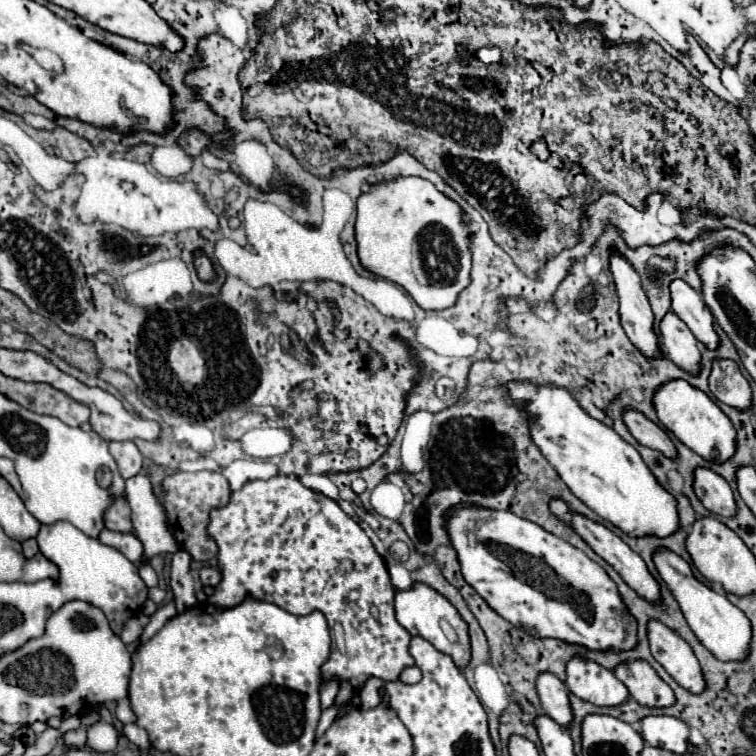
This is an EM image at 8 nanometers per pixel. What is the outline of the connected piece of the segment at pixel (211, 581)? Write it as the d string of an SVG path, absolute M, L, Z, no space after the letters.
M203 567L199 577L201 577L203 585L211 585L211 587L215 587L221 581L221 573L217 567Z

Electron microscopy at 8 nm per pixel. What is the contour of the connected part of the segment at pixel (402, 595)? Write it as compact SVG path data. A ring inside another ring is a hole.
M413 583L409 589L399 589L395 593L395 615L397 615L397 621L411 633L411 635L419 635L423 637L425 641L429 641L437 651L449 655L455 665L463 671L469 661L471 661L471 639L469 639L469 627L467 623L463 621L463 617L459 615L459 611L453 607L451 601L447 601L447 597L443 597L439 591L431 589L429 585L419 585L419 583ZM441 621L447 621L455 635L457 635L457 641L451 641L445 637L443 629L441 629Z

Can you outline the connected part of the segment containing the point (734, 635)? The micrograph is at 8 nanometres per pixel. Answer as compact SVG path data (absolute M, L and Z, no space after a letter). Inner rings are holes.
M659 549L653 561L661 579L679 601L691 631L697 635L703 647L707 647L719 661L745 661L751 647L751 621L745 617L745 613L735 607L723 593L715 593L713 589L699 583L691 573L689 563L685 563L679 555L667 549Z

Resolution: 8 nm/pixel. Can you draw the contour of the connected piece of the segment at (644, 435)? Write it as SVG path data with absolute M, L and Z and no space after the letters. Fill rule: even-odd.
M627 411L623 415L623 421L625 425L629 427L631 435L645 447L649 449L657 449L661 451L665 457L671 457L675 459L677 453L675 453L675 445L673 441L669 439L669 435L657 427L653 421L649 421L647 417L643 417L643 413L637 413L637 411Z

